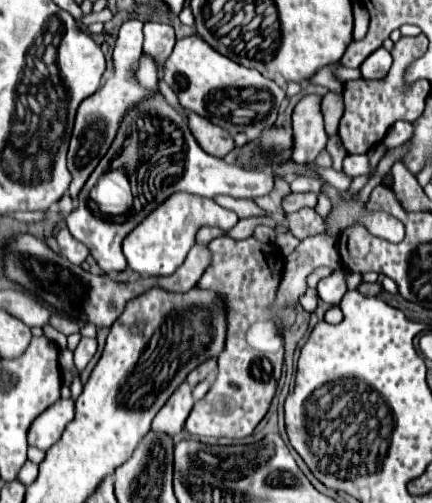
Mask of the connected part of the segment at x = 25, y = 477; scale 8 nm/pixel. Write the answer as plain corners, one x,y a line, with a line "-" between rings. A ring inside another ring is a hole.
27,461
25,467
19,471
19,477
17,477
17,479
19,479
23,485
29,486
35,481
35,477
37,477
37,465
33,465
31,461

